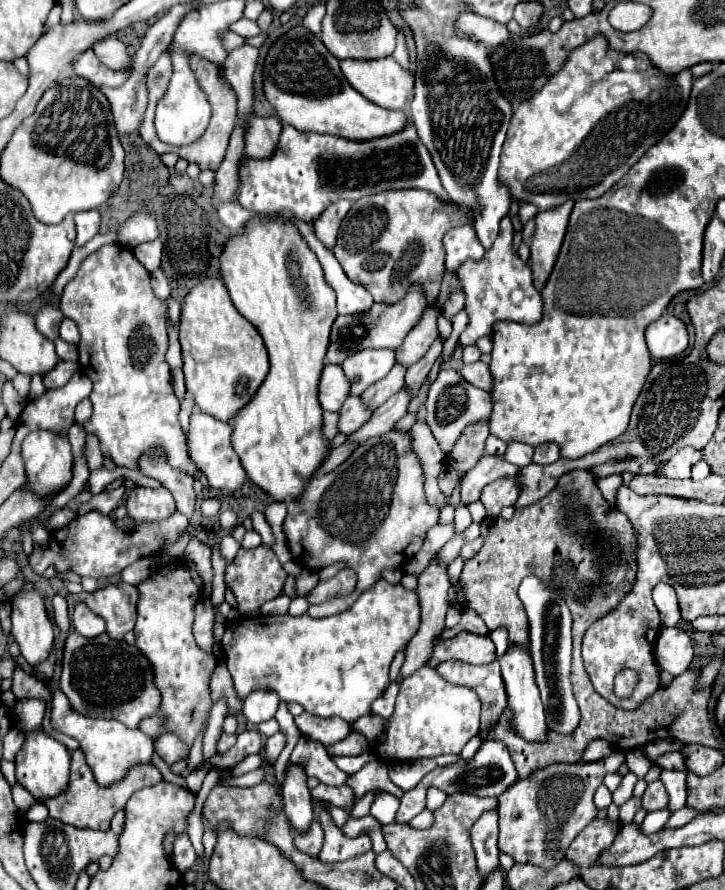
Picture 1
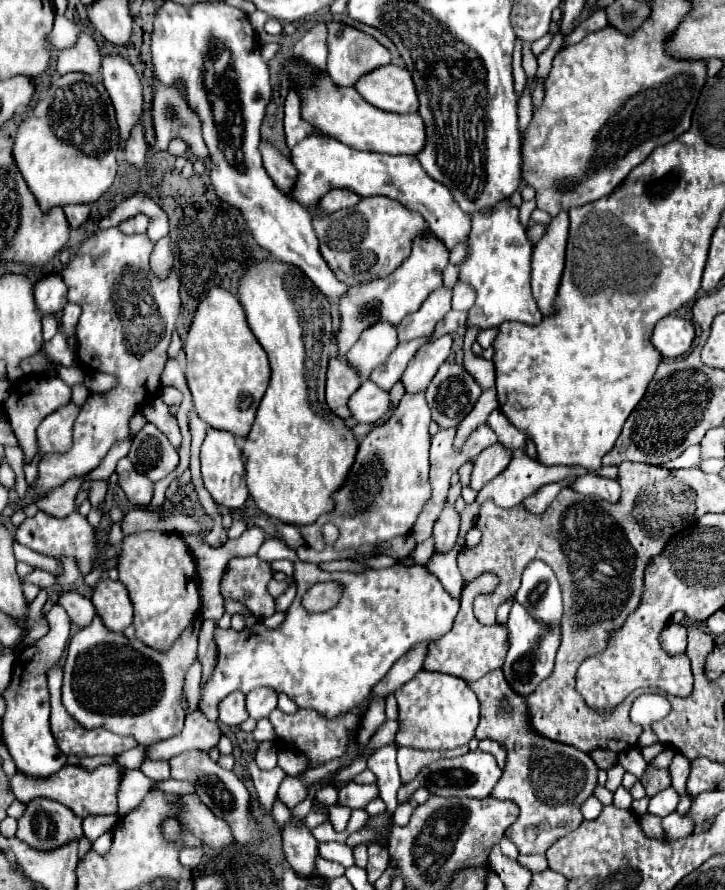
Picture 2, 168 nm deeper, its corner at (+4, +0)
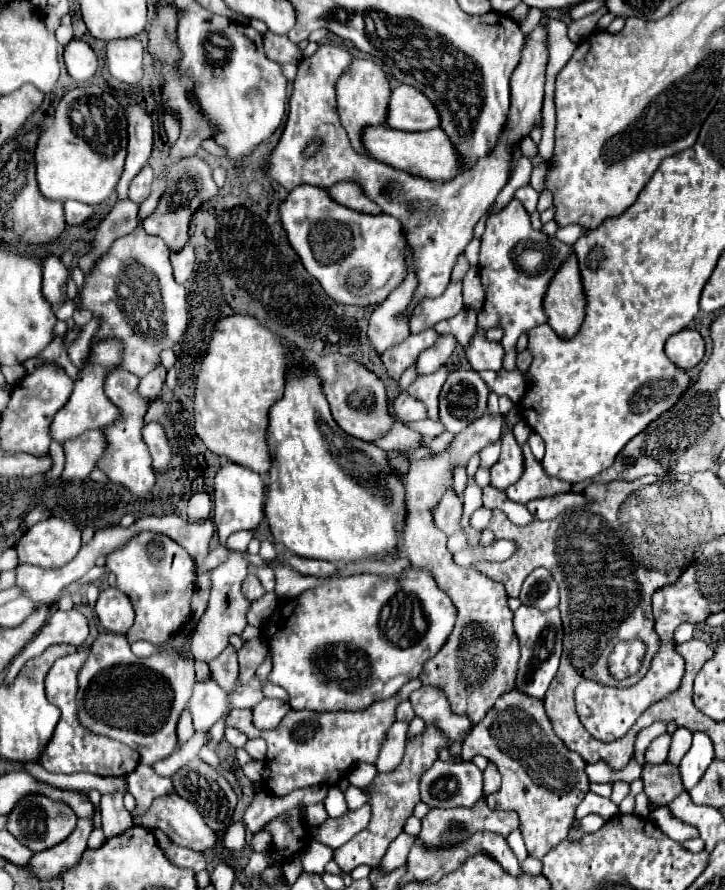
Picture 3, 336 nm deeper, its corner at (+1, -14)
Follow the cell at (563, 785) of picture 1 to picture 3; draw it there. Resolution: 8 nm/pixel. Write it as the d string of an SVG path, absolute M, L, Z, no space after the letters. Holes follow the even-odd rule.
M517 690L501 694L489 714L461 744L463 760L471 760L475 754L495 762L503 776L501 790L489 794L487 804L495 810L515 810L519 814L519 830L527 852L531 858L541 860L557 842L567 838L575 820L575 808L589 792L591 782L585 774L585 760L577 752L565 748L553 734L543 702Z

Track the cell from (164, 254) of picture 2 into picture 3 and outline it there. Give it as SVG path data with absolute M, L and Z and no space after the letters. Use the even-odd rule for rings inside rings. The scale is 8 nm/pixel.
M187 244L179 252L171 252L171 264L173 264L175 280L179 284L183 284L191 276L193 268L195 268L195 250L193 250L193 246Z

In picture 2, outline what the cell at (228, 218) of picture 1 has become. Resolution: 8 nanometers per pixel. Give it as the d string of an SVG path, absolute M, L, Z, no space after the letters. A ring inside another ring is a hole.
M164 2L154 20L152 58L154 58L156 78L162 84L182 82L186 102L190 104L190 108L194 108L194 112L198 112L198 118L202 120L202 136L212 158L210 180L216 188L216 194L242 212L256 242L266 250L270 250L276 260L300 268L316 284L316 288L320 288L328 298L340 298L348 290L348 286L334 276L334 272L320 256L318 238L314 234L310 214L296 200L280 192L262 166L262 156L258 152L260 126L266 114L266 106L272 100L272 86L270 86L268 62L264 62L260 56L258 34L250 26L248 16L242 10L232 8L224 2L202 2L202 4L192 4L190 8L174 2Z

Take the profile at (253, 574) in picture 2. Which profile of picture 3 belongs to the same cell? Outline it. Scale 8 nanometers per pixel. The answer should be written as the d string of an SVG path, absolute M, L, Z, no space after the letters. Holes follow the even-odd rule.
M251 572L245 580L243 580L243 594L247 600L259 600L263 594L265 594L265 588L261 586L259 578L255 576L255 572Z

